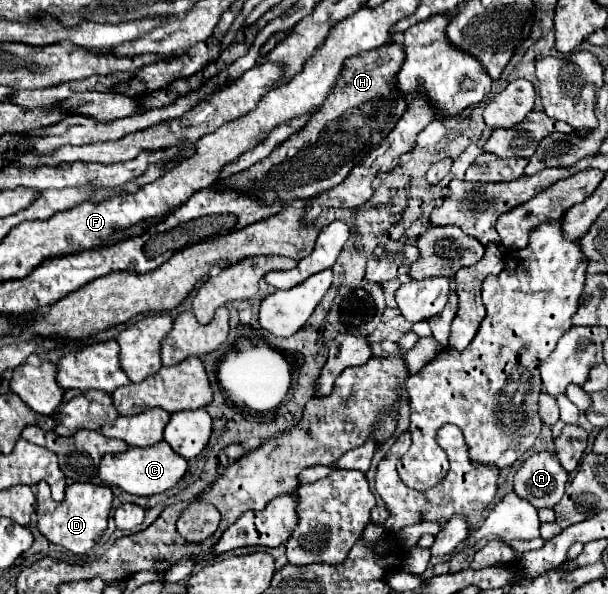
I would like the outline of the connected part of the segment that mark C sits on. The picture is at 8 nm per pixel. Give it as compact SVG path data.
M158 442L146 448L130 446L126 452L120 452L120 454L104 454L100 460L98 478L104 484L120 486L128 494L152 496L152 494L160 494L172 488L186 474L186 468L188 464L182 456L178 456L166 442Z

